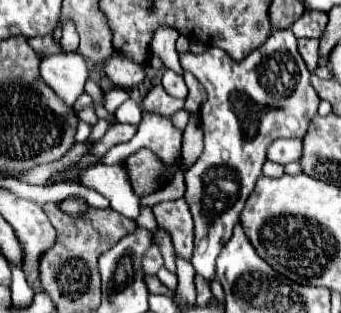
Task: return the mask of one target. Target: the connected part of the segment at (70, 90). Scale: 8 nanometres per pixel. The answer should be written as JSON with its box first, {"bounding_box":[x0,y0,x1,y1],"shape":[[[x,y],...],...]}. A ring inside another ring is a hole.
{"bounding_box":[41,53,89,105],"shape":[[[55,53],[41,59],[41,77],[57,93],[65,105],[75,105],[77,97],[83,93],[89,69],[87,61],[79,53]]]}

